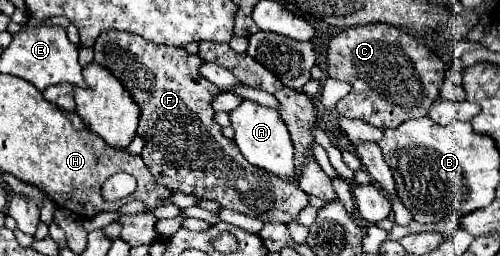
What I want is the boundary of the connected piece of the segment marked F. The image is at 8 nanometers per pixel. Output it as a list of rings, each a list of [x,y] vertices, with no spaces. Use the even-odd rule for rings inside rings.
[[[118,31],[102,33],[94,43],[94,51],[94,61],[108,67],[142,109],[136,133],[146,141],[142,159],[154,181],[172,191],[218,201],[224,209],[262,219],[264,223],[294,221],[298,213],[310,205],[306,193],[296,185],[250,165],[242,157],[238,145],[220,133],[220,125],[214,121],[214,109],[210,105],[220,89],[198,73],[198,65],[202,63],[198,55],[190,55],[180,47],[150,43],[134,33]]]

